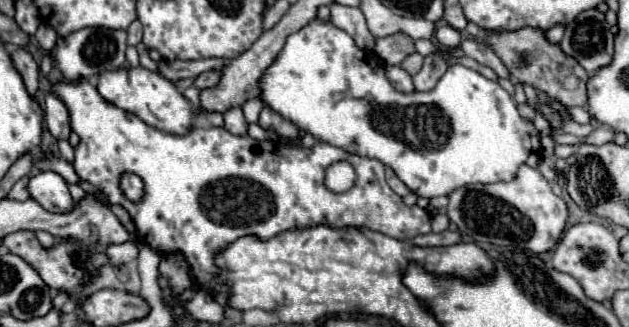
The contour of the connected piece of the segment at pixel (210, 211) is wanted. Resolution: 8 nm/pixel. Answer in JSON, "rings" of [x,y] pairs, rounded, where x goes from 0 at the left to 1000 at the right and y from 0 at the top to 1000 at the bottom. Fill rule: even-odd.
{"rings":[[[127,245],[124,257],[89,257],[83,263],[83,281],[92,287],[108,324],[114,398],[127,416],[127,440],[118,453],[121,477],[114,502],[127,550],[146,563],[153,581],[162,581],[175,624],[191,624],[194,636],[200,636],[216,685],[219,728],[229,746],[254,777],[289,777],[302,813],[312,881],[340,893],[347,917],[362,917],[369,893],[362,862],[343,862],[350,826],[340,789],[343,777],[359,765],[366,740],[375,740],[385,722],[404,722],[420,740],[455,703],[471,703],[480,691],[531,691],[537,703],[550,691],[569,691],[607,709],[633,734],[655,734],[665,716],[684,709],[687,661],[668,630],[645,630],[639,606],[620,581],[610,550],[610,502],[601,489],[556,471],[518,434],[502,434],[496,453],[464,453],[442,434],[436,440],[432,428],[410,434],[394,410],[372,416],[359,391],[308,391],[296,416],[277,416],[232,385],[219,355],[169,312],[140,245]],[[544,489],[560,502],[560,514],[566,520],[566,557],[553,587],[534,593],[518,575],[515,526],[525,502]],[[197,526],[219,532],[229,550],[232,593],[226,618],[210,624],[191,587],[188,550]]]}

